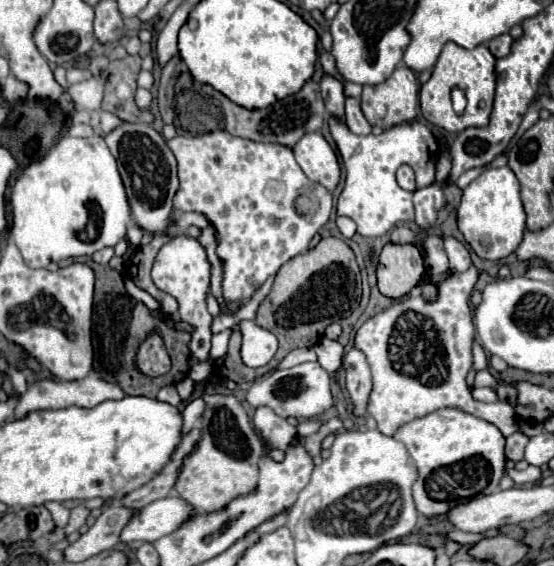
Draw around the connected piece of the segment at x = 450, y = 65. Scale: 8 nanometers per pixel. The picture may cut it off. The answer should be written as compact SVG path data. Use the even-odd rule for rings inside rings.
M447 42L439 60L433 68L431 78L419 90L419 108L421 114L435 126L445 128L449 132L461 132L469 126L487 126L495 96L495 58L491 56L487 46L477 46L473 50L461 48L453 42ZM461 88L467 96L467 106L463 114L457 114L451 104L451 90Z

